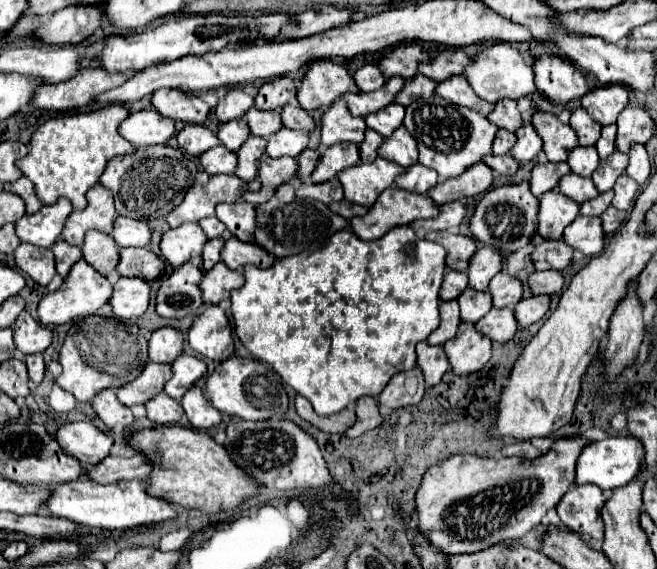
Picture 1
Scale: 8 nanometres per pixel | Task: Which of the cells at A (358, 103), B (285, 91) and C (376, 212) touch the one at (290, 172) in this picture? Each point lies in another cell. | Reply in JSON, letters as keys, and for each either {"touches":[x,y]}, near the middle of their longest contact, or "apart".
{"A":"apart","B":"apart","C":"apart"}

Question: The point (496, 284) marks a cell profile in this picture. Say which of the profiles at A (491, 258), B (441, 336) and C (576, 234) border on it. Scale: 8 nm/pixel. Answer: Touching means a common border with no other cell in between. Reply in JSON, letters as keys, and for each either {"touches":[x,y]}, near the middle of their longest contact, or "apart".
{"A":{"touches":[492,278]},"B":"apart","C":"apart"}

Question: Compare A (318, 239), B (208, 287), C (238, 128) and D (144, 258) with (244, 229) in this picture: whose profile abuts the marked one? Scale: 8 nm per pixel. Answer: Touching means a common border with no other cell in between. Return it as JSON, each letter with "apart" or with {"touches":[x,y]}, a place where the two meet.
{"A":{"touches":[256,223]},"B":"apart","C":"apart","D":"apart"}

